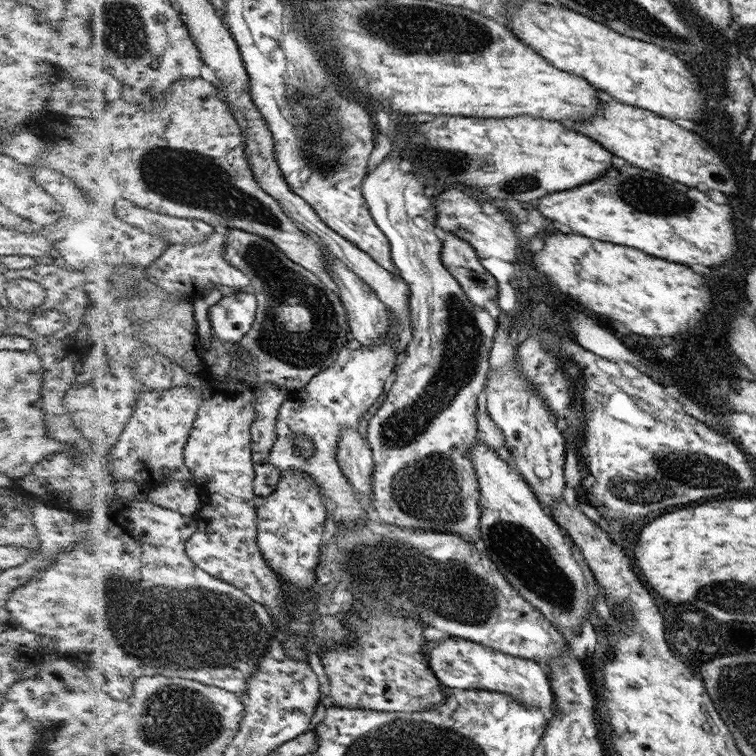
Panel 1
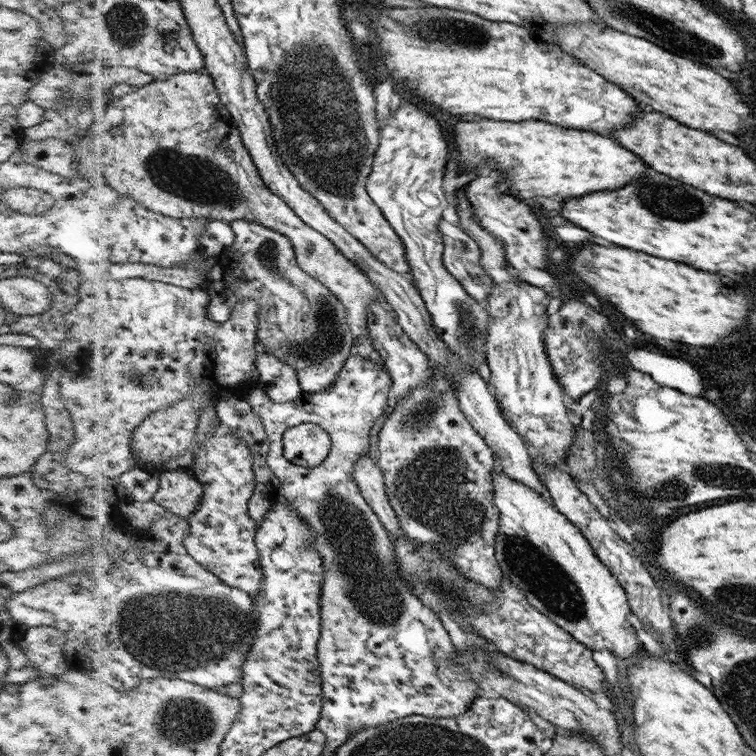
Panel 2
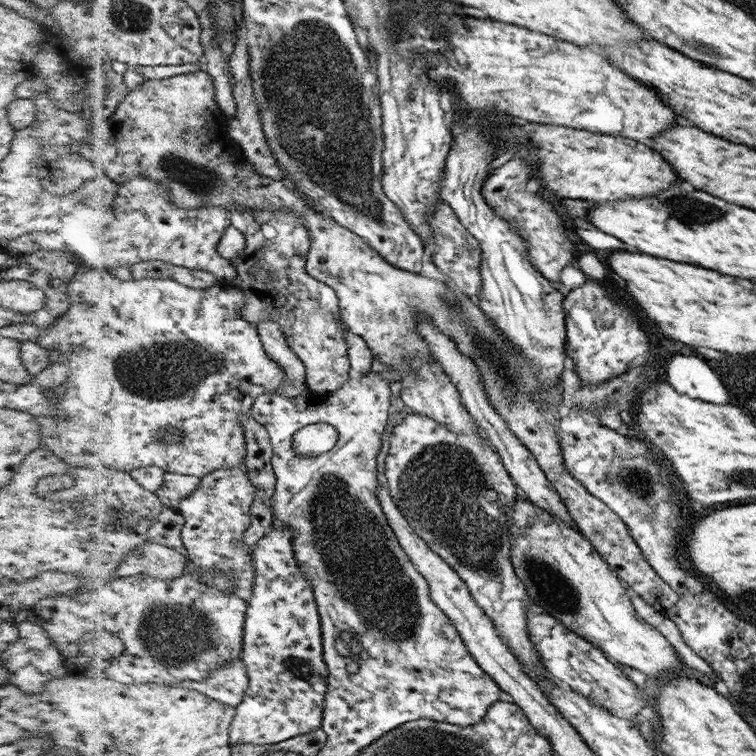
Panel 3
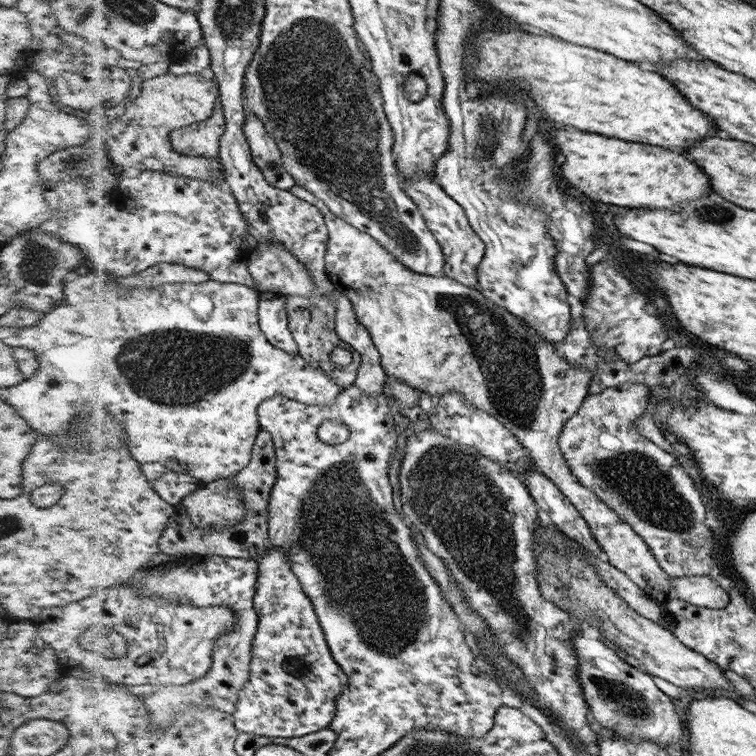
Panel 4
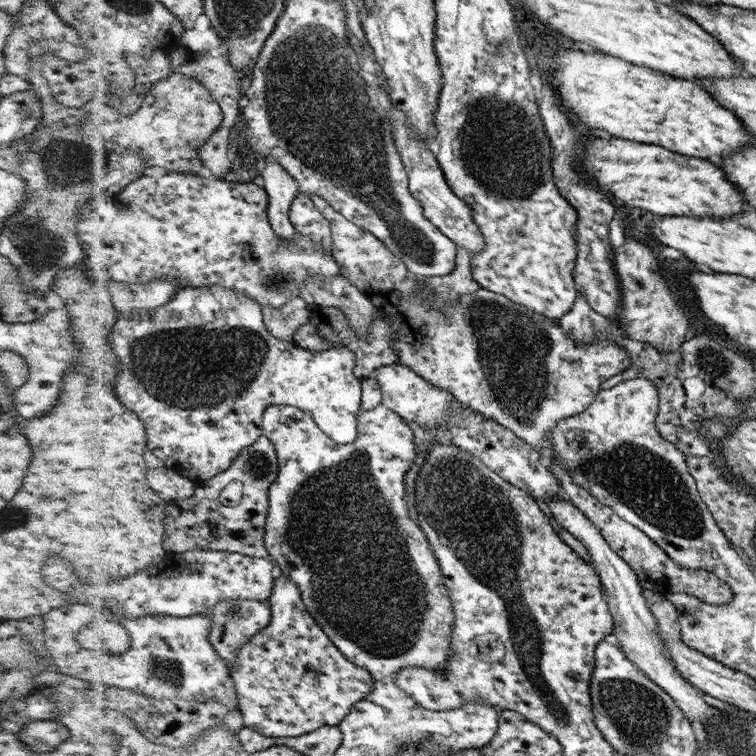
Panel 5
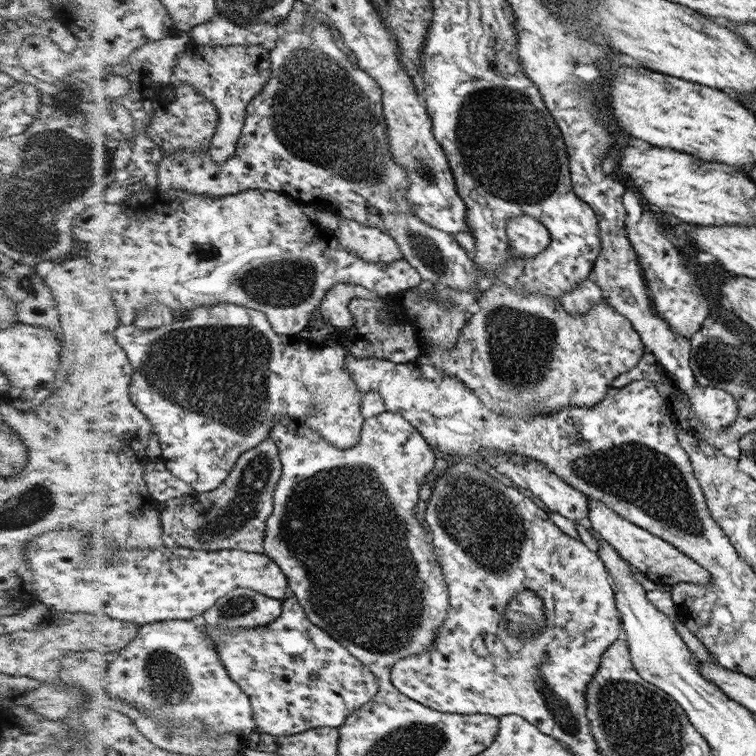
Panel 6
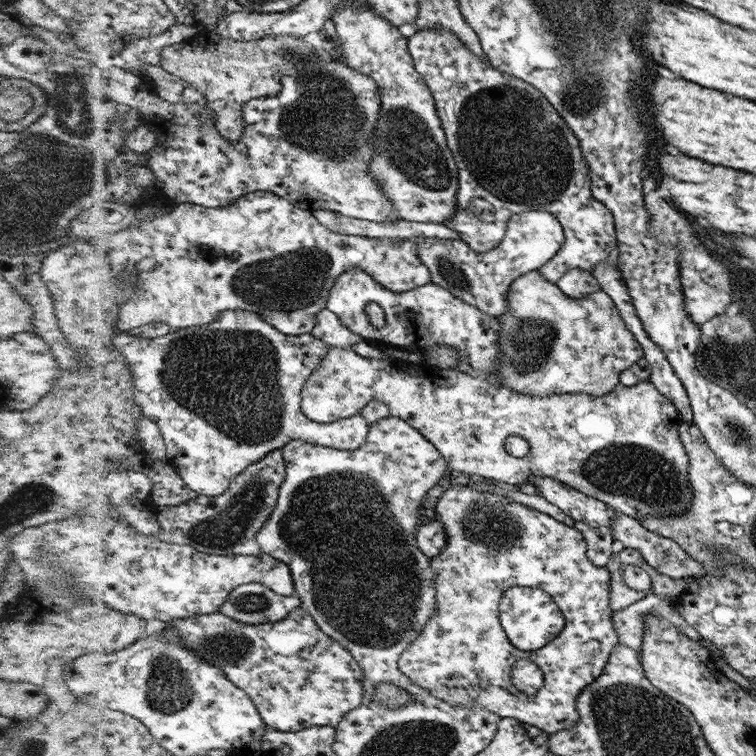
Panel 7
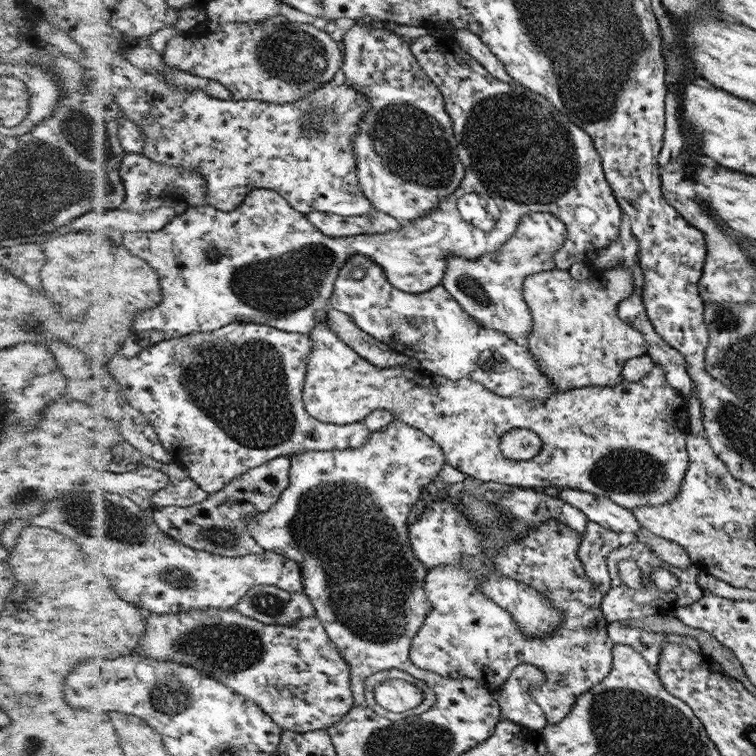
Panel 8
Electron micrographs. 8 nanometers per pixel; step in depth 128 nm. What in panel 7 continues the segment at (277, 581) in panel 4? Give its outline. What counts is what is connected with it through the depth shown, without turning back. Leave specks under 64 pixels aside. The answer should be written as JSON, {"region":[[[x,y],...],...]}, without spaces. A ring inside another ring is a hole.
{"region":[[[304,608],[294,610],[286,620],[270,624],[246,624],[218,612],[179,619],[167,625],[166,631],[176,631],[187,647],[223,668],[229,680],[246,690],[261,709],[266,724],[276,730],[300,732],[312,727],[337,727],[346,714],[360,706],[364,698],[365,673],[361,665]]]}

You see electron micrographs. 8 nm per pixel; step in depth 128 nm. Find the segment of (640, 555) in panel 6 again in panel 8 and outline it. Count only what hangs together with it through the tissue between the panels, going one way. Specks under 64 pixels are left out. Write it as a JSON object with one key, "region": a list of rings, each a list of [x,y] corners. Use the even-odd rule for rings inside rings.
{"region":[[[640,527],[635,534],[640,543],[650,547],[652,553],[662,559],[665,566],[674,568],[687,568],[690,567],[692,562],[689,560],[689,554],[681,545],[675,544],[674,541],[663,539],[656,536],[644,527]]]}

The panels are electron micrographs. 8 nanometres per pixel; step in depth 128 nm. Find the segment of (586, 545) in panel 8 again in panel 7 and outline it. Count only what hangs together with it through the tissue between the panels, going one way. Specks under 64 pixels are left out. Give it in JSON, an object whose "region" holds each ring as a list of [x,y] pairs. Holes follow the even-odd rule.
{"region":[[[584,522],[575,523],[573,527],[585,537],[589,560],[598,567],[607,566],[613,556],[612,546],[615,541],[610,527],[594,528]]]}

